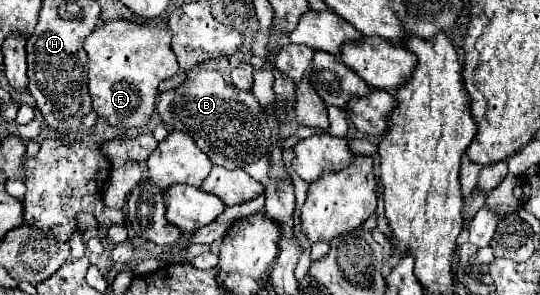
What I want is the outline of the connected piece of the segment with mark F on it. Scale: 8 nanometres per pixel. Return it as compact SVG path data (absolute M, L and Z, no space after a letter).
M110 20L98 26L84 42L88 52L88 92L92 96L92 108L100 118L110 122L112 126L124 126L126 130L134 130L136 126L144 126L152 112L156 110L156 94L158 84L174 76L178 72L178 62L170 46L172 34L168 24L136 24L130 20Z

